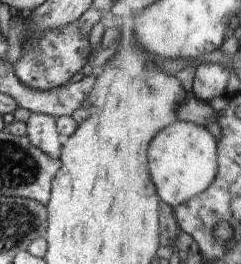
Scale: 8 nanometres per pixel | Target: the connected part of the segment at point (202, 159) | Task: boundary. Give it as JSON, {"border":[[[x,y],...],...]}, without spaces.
{"border":[[[179,120],[167,127],[151,147],[151,169],[161,197],[175,208],[205,193],[221,171],[220,139],[199,123]]]}

